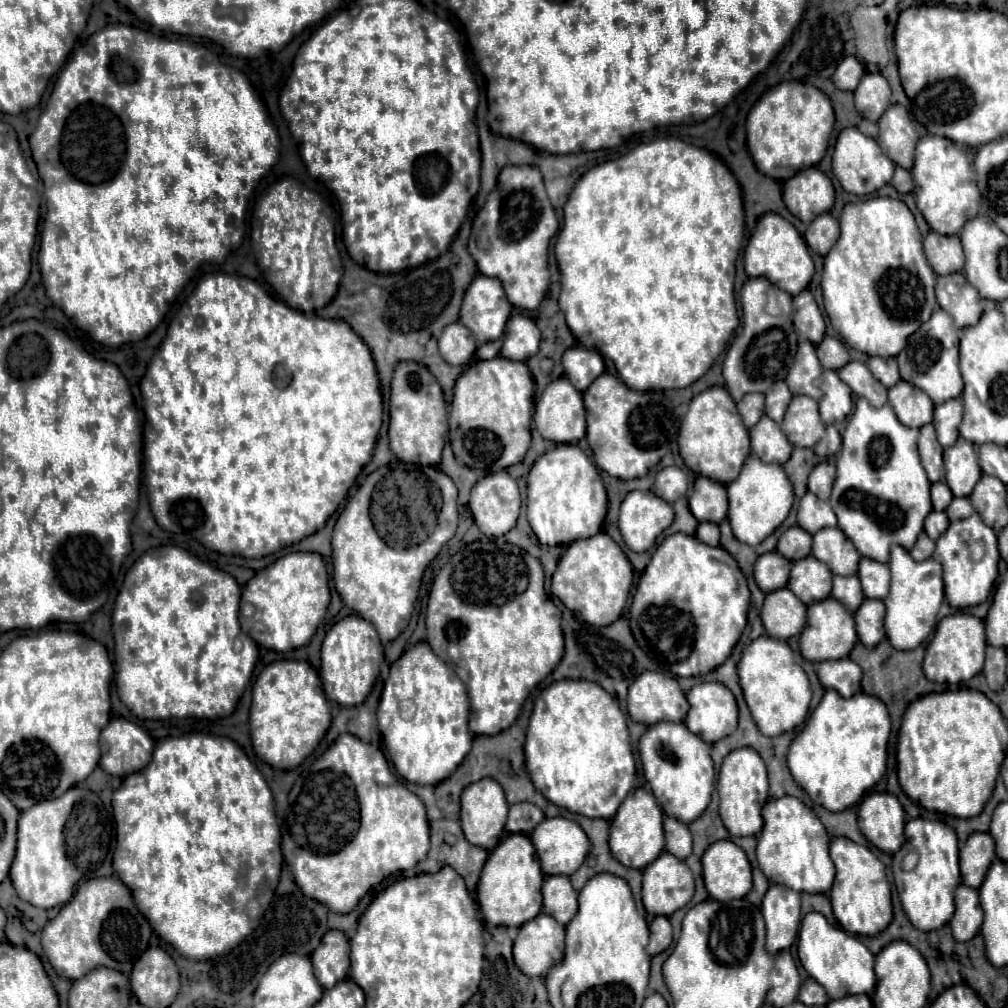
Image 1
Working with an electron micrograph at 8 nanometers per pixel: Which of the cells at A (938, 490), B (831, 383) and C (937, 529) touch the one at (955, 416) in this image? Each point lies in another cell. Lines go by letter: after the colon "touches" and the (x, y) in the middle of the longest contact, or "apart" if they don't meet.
A: apart
B: apart
C: apart

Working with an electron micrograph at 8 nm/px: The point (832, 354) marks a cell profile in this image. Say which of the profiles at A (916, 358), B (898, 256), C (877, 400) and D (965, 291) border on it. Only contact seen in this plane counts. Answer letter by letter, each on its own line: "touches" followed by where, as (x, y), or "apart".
A: apart
B: touches (842, 340)
C: touches (843, 365)
D: apart

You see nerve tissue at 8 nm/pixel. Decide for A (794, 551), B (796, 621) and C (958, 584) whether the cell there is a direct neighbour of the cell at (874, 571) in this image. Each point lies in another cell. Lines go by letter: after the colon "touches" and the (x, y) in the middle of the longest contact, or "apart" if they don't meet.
A: apart
B: apart
C: apart

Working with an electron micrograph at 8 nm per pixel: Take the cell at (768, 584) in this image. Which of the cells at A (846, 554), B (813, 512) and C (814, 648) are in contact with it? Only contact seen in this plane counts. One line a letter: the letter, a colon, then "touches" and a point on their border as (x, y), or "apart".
A: apart
B: apart
C: apart

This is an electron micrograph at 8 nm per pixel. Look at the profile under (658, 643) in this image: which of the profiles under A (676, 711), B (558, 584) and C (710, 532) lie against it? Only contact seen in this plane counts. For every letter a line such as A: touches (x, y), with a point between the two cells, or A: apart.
A: touches (667, 673)
B: touches (631, 593)
C: touches (704, 542)

